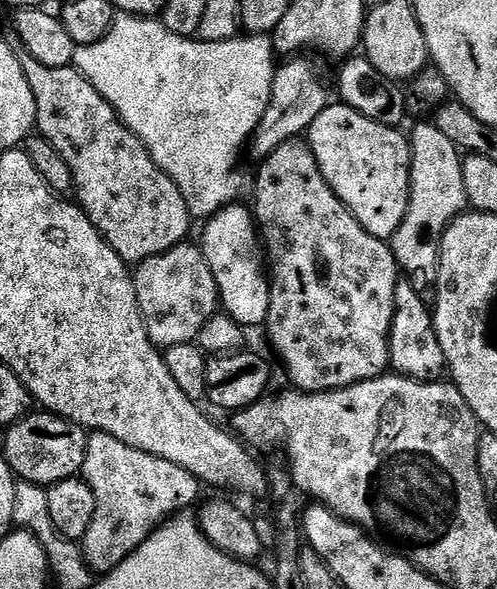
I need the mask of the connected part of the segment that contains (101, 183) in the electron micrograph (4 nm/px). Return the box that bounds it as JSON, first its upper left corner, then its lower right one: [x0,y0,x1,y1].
[19,52,193,264]

